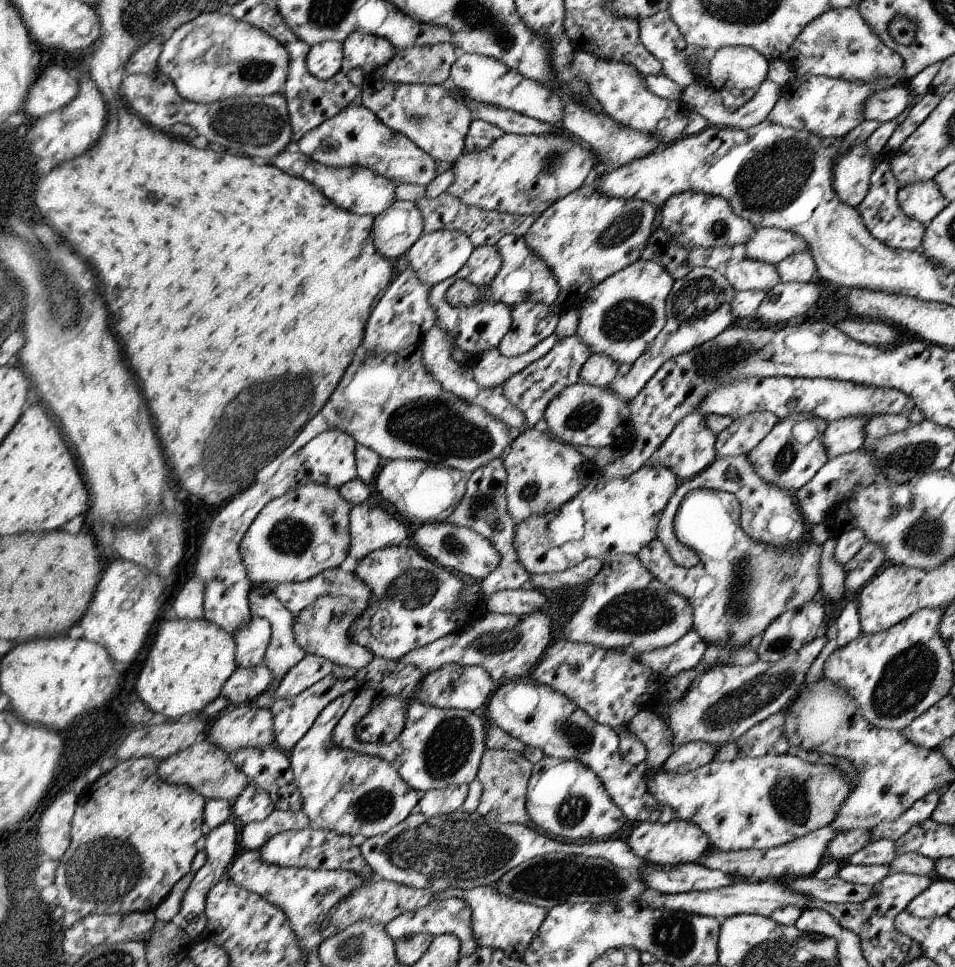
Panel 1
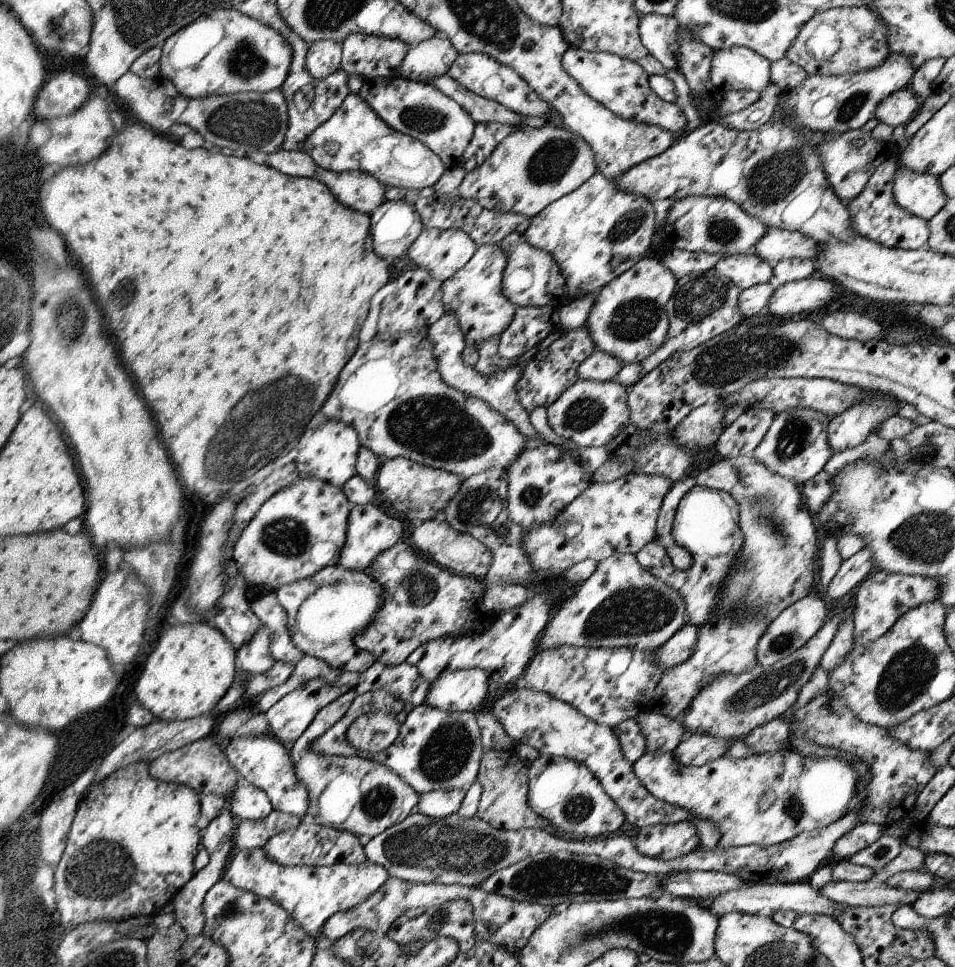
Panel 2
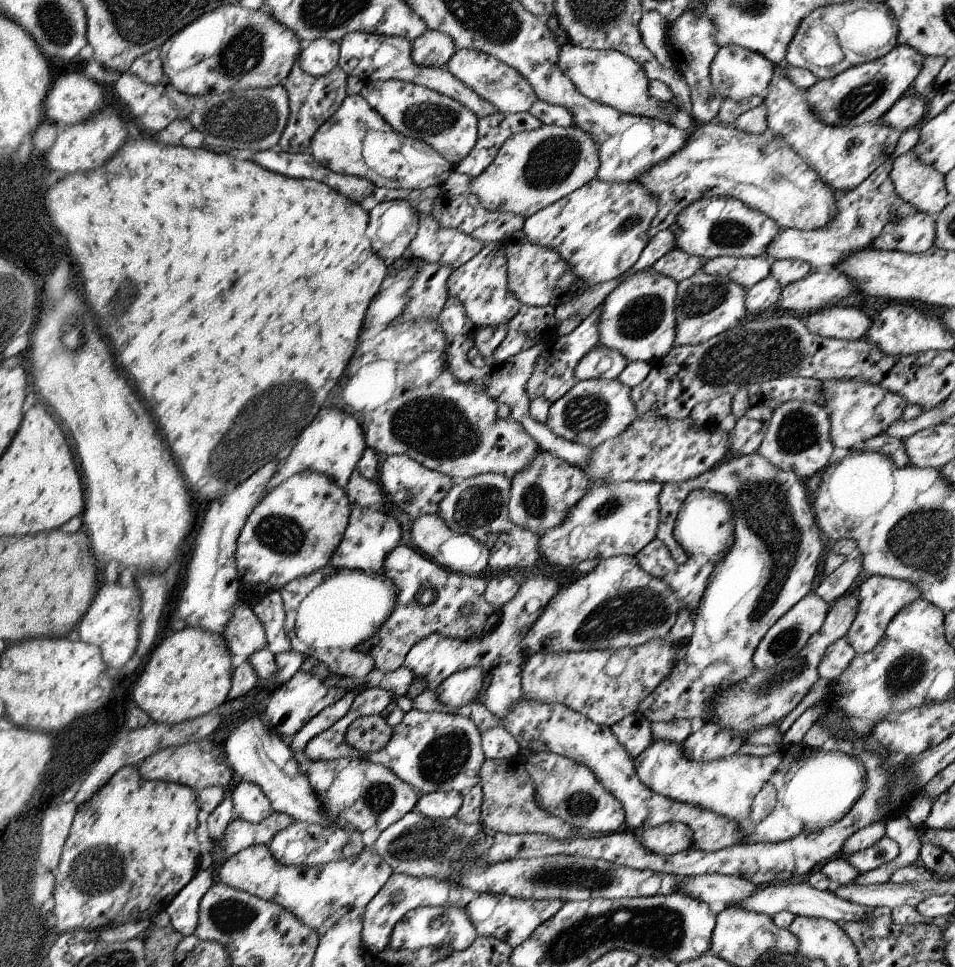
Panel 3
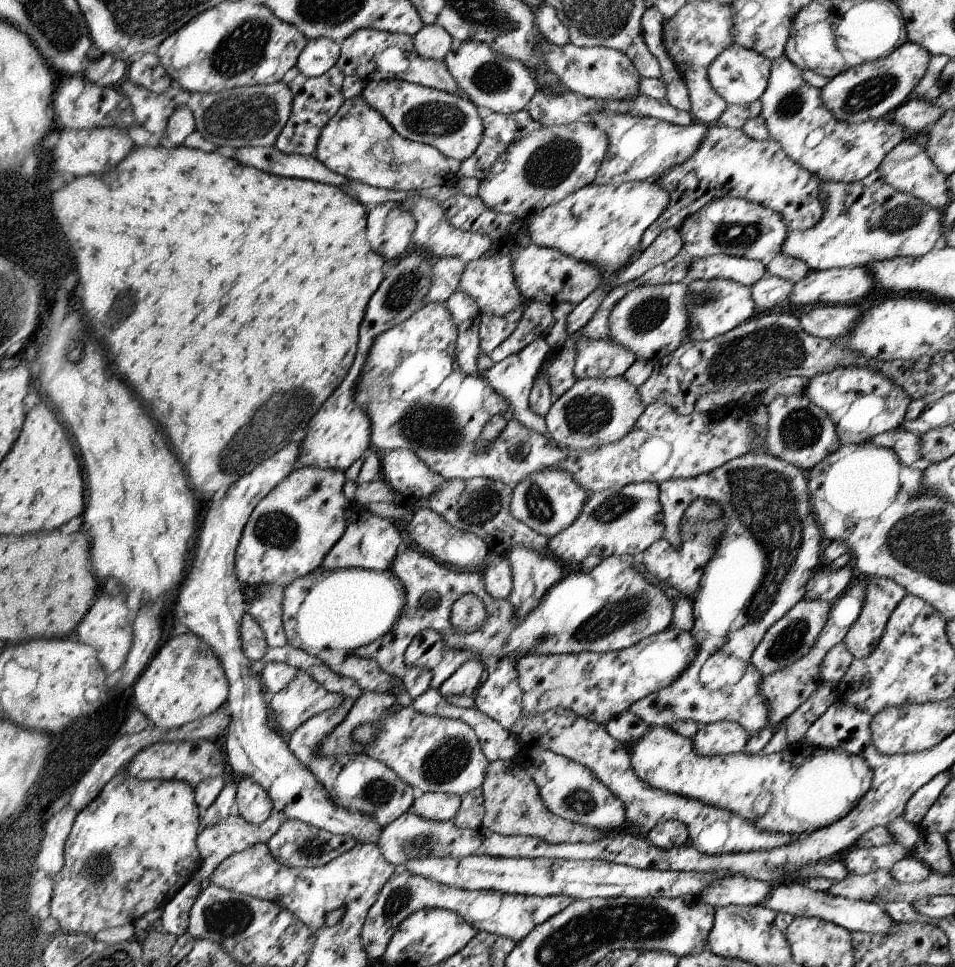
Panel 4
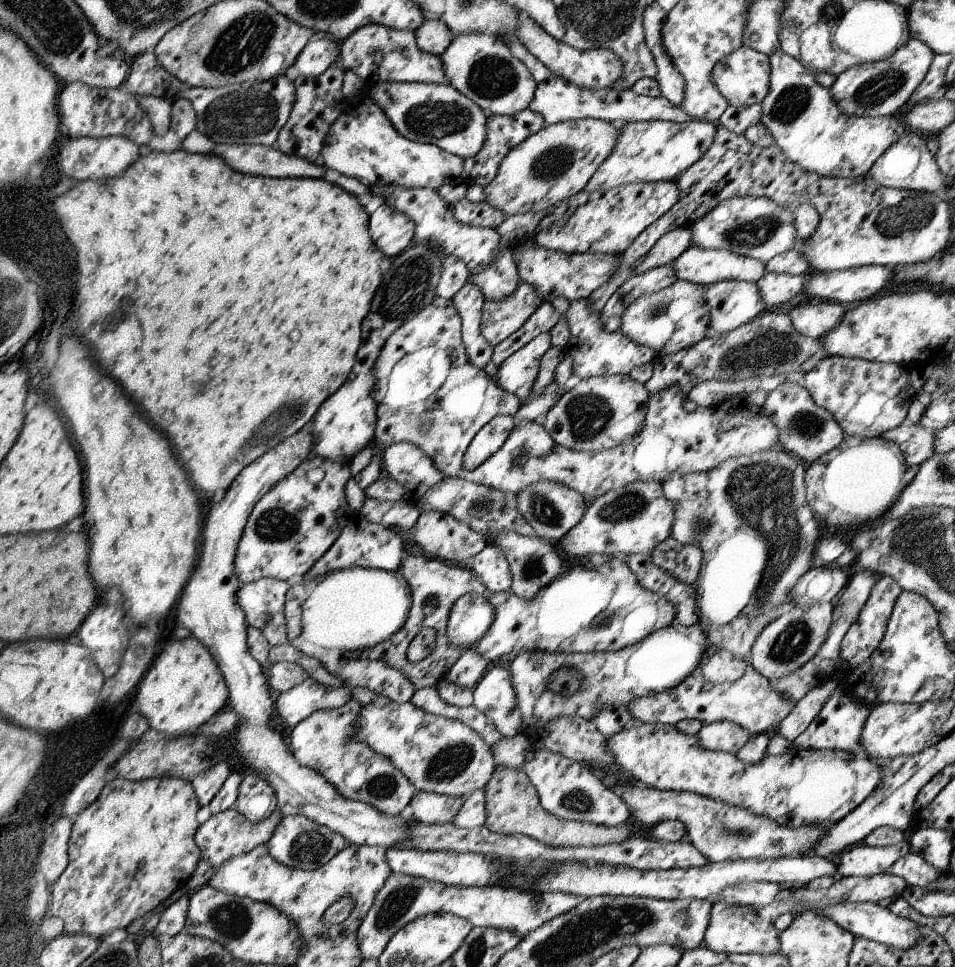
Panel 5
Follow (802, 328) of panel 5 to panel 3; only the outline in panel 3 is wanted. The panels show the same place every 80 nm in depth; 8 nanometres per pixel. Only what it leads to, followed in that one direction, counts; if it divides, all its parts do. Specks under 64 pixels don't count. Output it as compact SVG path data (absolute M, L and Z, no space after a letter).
M836 306L808 314L806 323L813 334L857 341L867 336L873 322L862 309Z

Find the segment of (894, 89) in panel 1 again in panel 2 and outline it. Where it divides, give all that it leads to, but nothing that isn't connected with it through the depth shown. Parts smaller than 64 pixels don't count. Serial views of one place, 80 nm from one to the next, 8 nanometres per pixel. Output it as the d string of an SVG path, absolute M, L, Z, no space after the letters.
M902 88L890 98L886 98L884 102L880 102L880 106L876 108L874 119L879 123L888 124L892 128L900 125L906 126L918 114L921 103L922 101L911 90Z

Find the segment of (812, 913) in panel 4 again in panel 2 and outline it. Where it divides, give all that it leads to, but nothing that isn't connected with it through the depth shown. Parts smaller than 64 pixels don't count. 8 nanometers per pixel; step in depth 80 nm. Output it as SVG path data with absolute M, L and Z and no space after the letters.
M806 881L801 883L757 883L744 884L740 890L732 890L731 893L724 894L723 897L714 898L714 900L699 900L699 906L710 907L716 915L722 916L728 912L740 912L750 915L759 915L762 917L773 917L776 912L788 911L796 912L799 916L802 914L822 914L830 918L841 916L844 906L828 900L826 896L814 890Z

